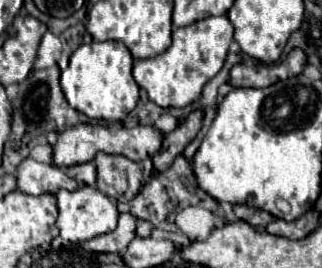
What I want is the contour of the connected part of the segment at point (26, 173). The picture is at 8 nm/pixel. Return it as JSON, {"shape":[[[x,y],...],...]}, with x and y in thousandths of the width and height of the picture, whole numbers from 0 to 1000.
{"shape":[[[84,586],[59,616],[53,683],[59,683],[59,705],[71,720],[90,720],[90,728],[134,728],[134,720],[171,728],[183,705],[233,713],[233,705],[252,698],[252,683],[208,660],[183,623],[121,608],[96,586]]]}

